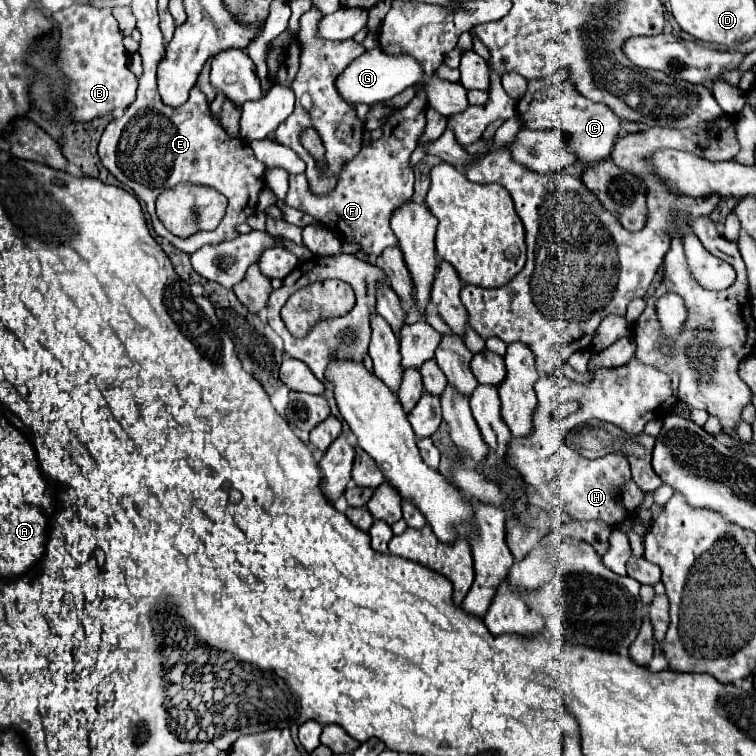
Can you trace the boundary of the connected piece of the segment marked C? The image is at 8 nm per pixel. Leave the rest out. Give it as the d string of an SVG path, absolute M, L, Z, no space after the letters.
M530 80L526 94L518 100L518 114L530 130L564 130L570 150L584 166L606 160L620 132L620 118L614 116L606 104L586 100L568 82L548 86L544 80Z

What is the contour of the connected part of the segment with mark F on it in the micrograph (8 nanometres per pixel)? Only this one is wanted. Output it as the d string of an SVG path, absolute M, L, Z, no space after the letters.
M416 84L416 96L406 106L394 110L386 118L386 122L382 124L382 138L364 144L362 150L356 154L356 158L346 164L342 172L340 172L338 184L332 190L330 196L314 196L314 194L310 194L310 188L304 173L290 175L288 194L284 198L284 204L310 214L318 224L324 224L326 228L334 230L342 240L354 240L360 246L360 250L366 252L372 260L376 260L386 248L398 246L396 236L390 232L388 218L390 218L390 212L394 208L398 208L398 204L406 202L406 198L412 196L414 168L410 166L410 156L412 156L414 148L418 146L418 140L420 140L420 136L424 134L424 128L426 128L426 106L428 106L426 88L422 88L422 84Z

